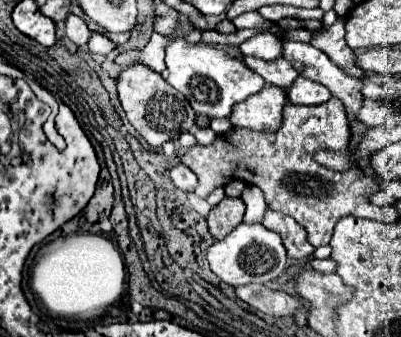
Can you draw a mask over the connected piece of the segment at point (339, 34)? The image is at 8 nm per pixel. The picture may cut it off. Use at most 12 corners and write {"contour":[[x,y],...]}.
{"contour":[[343,19],[327,31],[315,33],[311,45],[361,79],[353,67],[353,51],[345,43]]}

